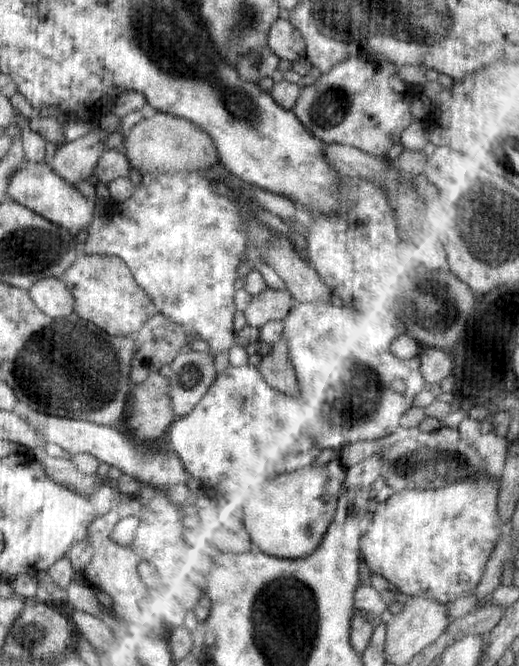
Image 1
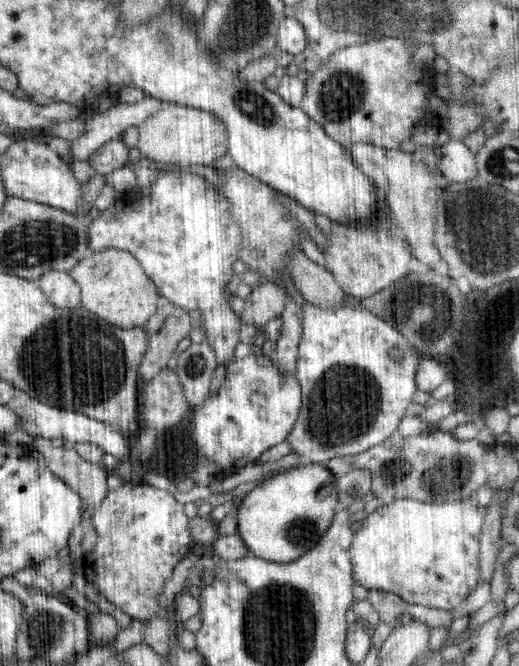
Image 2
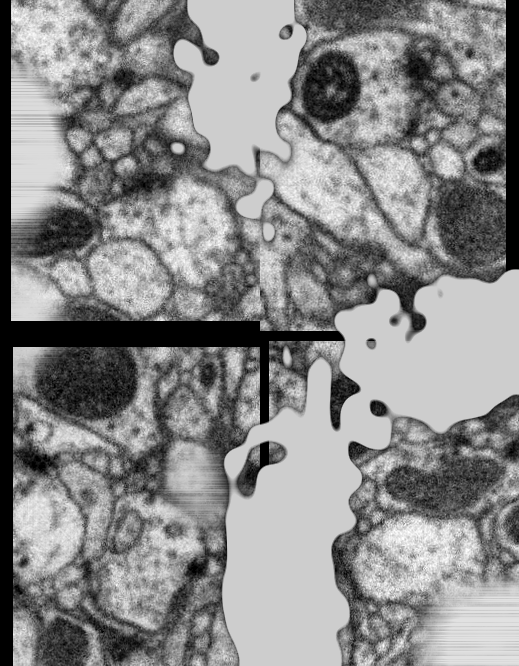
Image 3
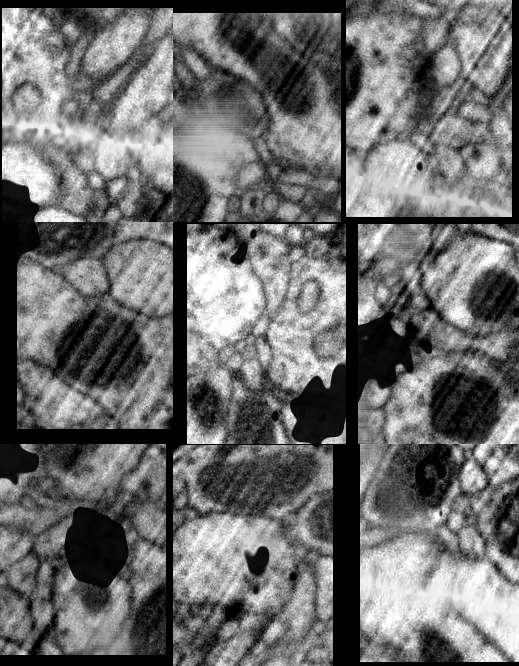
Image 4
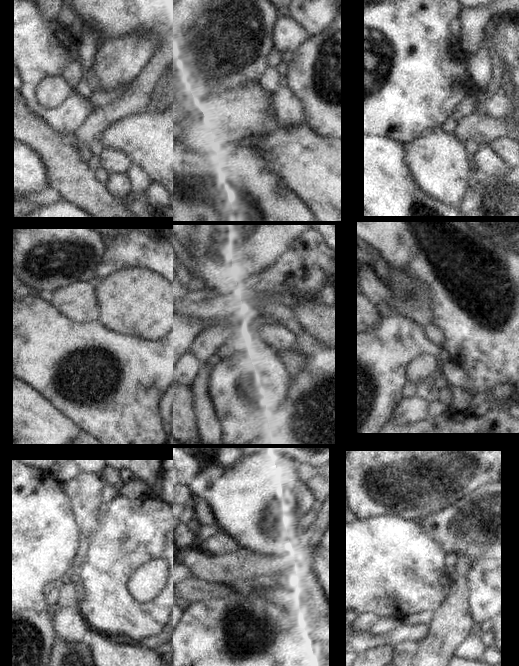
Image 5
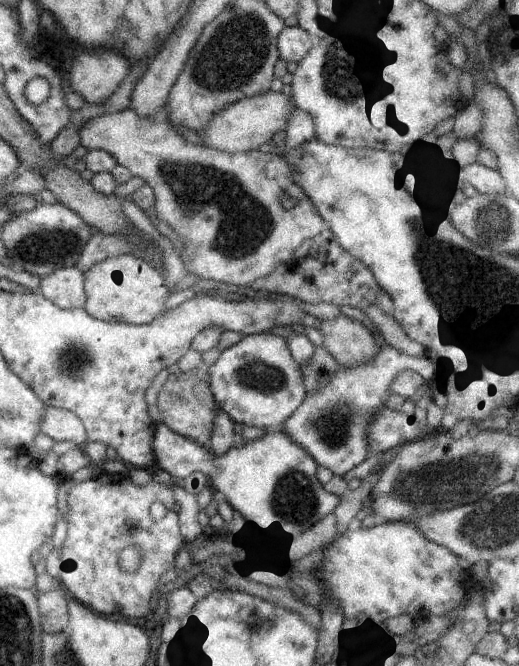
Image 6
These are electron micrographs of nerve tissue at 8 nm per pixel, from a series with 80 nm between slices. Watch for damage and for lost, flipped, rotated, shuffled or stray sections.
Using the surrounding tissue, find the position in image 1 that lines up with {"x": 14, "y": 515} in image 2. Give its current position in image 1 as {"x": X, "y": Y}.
{"x": 9, "y": 522}

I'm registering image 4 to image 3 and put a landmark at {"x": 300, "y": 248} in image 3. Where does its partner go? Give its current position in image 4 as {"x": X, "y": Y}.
{"x": 141, "y": 463}

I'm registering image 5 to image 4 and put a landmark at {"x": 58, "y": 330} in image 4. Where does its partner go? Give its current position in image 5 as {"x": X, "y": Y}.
{"x": 47, "y": 356}

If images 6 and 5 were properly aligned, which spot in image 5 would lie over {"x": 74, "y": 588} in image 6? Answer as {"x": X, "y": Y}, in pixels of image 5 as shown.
{"x": 88, "y": 610}

